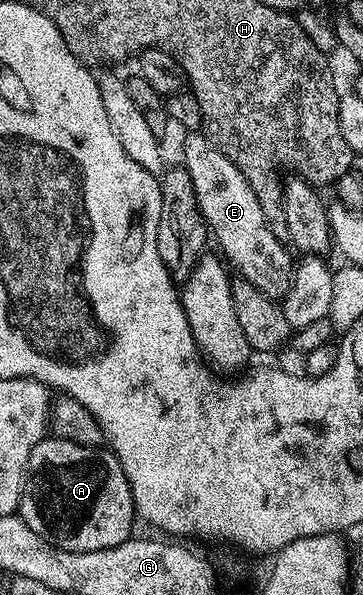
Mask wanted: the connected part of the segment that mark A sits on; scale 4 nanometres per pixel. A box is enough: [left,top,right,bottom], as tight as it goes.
[18,438,134,552]

